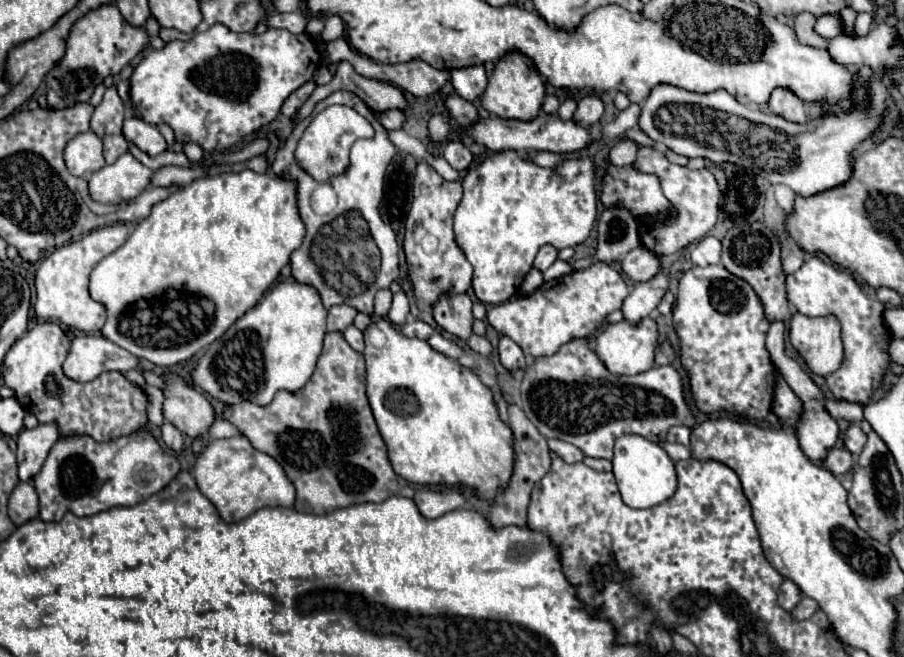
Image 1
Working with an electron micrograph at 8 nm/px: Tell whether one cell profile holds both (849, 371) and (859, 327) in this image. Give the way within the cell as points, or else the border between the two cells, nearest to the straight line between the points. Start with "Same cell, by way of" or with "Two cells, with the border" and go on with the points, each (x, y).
Same cell, by way of (861, 362)

